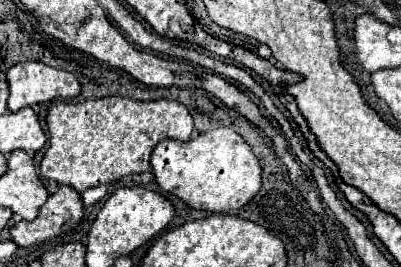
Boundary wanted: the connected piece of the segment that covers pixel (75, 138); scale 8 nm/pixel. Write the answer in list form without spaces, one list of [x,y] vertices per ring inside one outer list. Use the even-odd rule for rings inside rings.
[[[103,97],[103,99],[89,99],[81,103],[67,103],[55,101],[47,111],[47,125],[49,125],[49,147],[41,161],[41,177],[53,179],[59,185],[69,185],[75,191],[85,191],[89,187],[115,183],[117,179],[133,173],[151,171],[151,151],[163,139],[179,139],[187,141],[193,131],[193,119],[185,105],[179,101],[133,101],[129,97]]]

